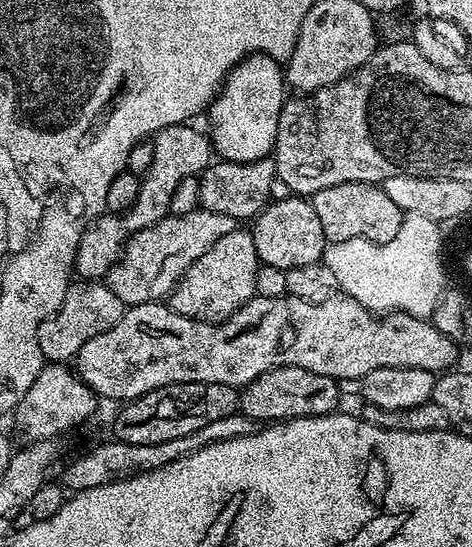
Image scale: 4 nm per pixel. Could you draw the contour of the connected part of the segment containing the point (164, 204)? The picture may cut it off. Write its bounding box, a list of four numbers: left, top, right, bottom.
[74,123,213,282]

